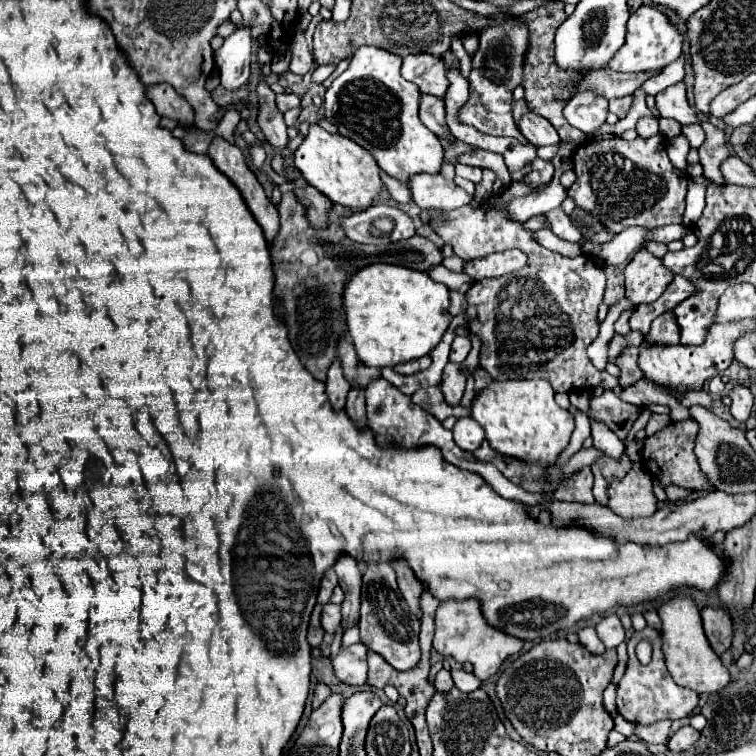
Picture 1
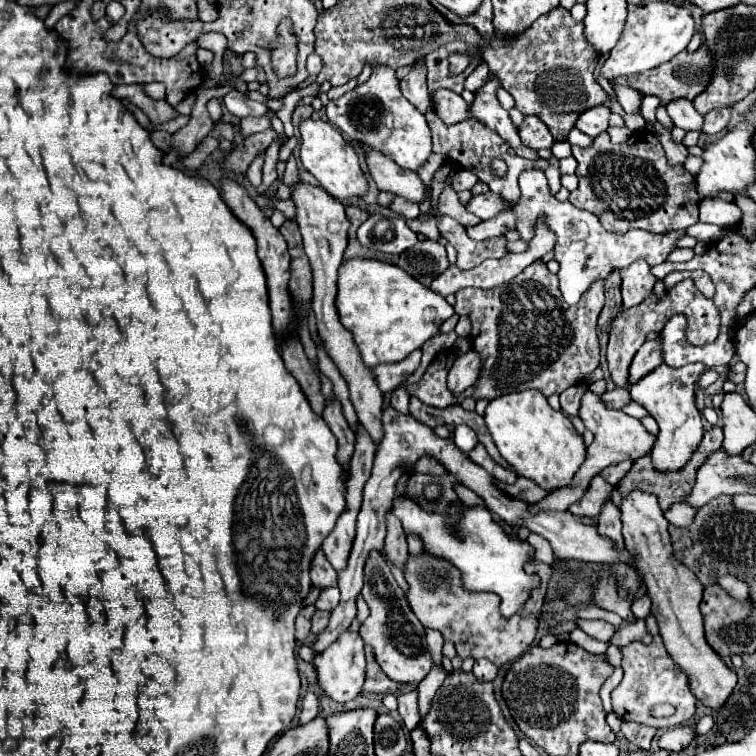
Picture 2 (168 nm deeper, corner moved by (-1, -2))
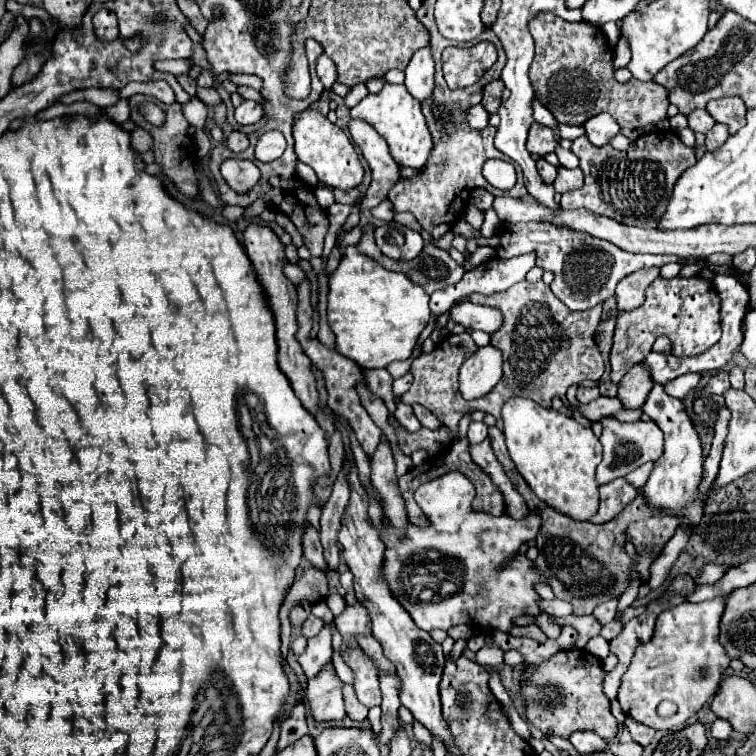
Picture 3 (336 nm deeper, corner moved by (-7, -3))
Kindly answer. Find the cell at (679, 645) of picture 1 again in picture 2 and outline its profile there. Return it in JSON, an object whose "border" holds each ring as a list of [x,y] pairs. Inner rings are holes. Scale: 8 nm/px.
{"border":[[[632,490],[630,494],[626,494],[626,498],[622,498],[620,512],[624,524],[624,542],[630,552],[638,554],[634,568],[644,576],[644,584],[652,600],[652,614],[658,620],[660,636],[670,658],[688,676],[688,684],[694,696],[710,708],[720,708],[736,686],[736,672],[722,662],[722,658],[710,648],[704,638],[704,618],[700,612],[704,588],[700,580],[674,560],[672,542],[668,536],[668,520],[664,518],[664,512],[660,510],[658,498],[654,498],[654,494]]]}

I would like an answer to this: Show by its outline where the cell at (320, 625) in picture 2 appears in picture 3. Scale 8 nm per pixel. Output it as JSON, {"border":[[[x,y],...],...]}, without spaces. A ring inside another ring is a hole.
{"border":[[[310,615],[304,623],[302,623],[302,635],[306,637],[306,639],[310,639],[310,637],[314,637],[314,635],[318,635],[320,633],[320,629],[324,627],[324,623],[322,623],[322,619],[318,619],[318,617],[314,617],[314,615]]]}

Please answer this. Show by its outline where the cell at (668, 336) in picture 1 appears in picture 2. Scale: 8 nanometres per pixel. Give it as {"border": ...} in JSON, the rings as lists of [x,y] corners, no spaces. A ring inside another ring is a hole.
{"border":[[[658,336],[654,340],[646,340],[642,348],[636,352],[630,366],[630,384],[640,380],[648,372],[652,372],[654,366],[660,366],[660,364],[662,364],[662,338]]]}

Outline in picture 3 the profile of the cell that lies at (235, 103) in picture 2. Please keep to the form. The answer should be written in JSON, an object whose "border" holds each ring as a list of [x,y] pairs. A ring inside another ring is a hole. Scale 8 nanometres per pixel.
{"border":[[[242,101],[240,107],[236,107],[234,111],[234,119],[238,121],[238,125],[254,125],[264,117],[262,105],[254,103],[254,101]]]}

